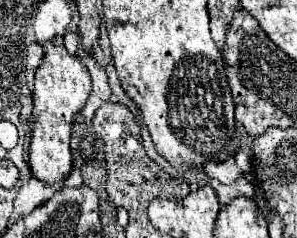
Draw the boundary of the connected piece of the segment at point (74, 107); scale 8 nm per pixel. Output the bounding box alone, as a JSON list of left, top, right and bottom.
[28,36,92,184]

